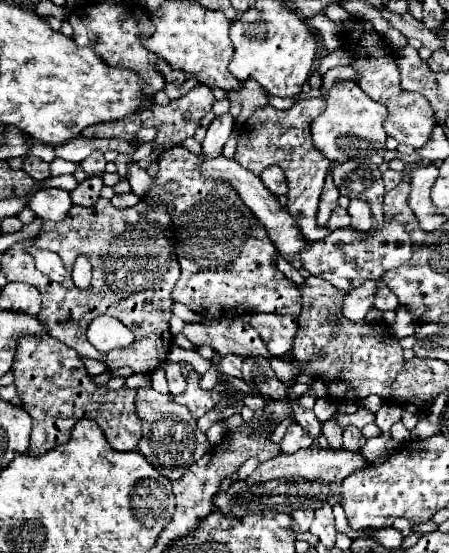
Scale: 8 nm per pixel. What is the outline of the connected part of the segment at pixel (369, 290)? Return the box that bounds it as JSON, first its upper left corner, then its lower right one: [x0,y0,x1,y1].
[341,280,375,322]

